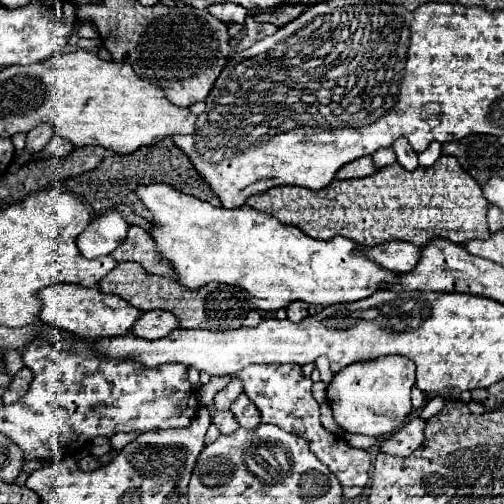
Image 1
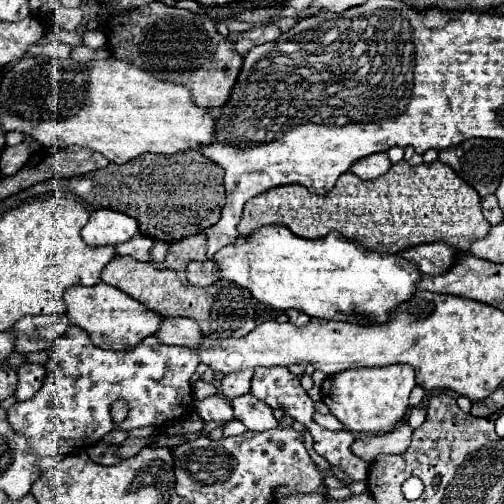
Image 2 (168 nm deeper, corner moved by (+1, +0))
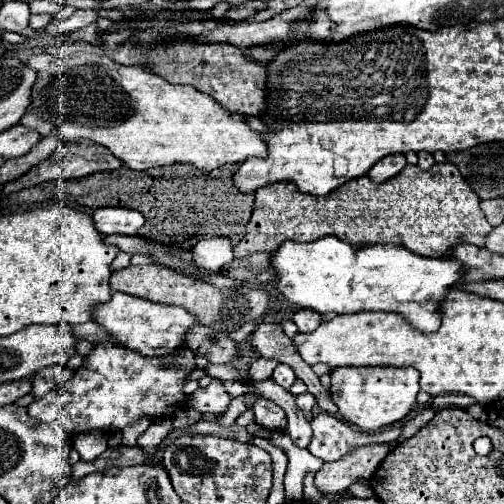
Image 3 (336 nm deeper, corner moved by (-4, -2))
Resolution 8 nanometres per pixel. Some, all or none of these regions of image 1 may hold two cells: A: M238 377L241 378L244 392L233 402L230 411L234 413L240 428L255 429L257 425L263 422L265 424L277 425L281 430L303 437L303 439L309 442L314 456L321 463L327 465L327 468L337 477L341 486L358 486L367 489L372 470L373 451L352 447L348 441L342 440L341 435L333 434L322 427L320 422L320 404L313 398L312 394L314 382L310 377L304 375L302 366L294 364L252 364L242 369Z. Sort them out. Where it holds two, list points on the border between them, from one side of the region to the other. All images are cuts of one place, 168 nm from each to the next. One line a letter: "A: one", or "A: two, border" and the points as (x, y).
A: two, border (244, 391), (245, 395), (256, 406), (262, 421)

